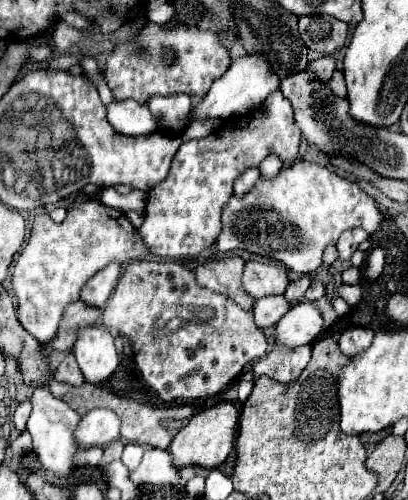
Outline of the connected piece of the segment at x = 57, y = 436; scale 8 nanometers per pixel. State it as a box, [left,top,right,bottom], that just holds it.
[27,384,81,478]

